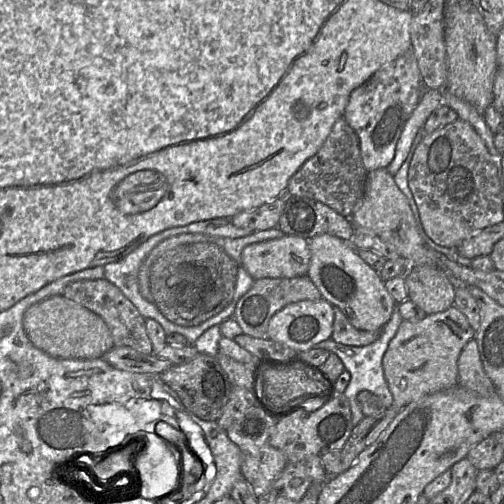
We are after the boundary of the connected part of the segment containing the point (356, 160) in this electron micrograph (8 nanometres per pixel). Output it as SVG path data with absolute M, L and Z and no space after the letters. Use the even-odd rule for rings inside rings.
M338 119L319 151L309 158L290 178L286 195L309 198L326 204L340 215L350 218L361 205L367 181L359 146L354 130L343 119Z

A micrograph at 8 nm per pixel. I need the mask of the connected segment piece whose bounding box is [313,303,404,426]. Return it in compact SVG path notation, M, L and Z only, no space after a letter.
M396 303L396 306L391 315L390 320L386 323L386 325L380 331L379 338L372 344L367 345L367 346L362 346L362 347L348 346L348 345L343 345L341 343L338 343L330 338L328 340L325 340L316 344L313 347L313 348L322 348L331 353L336 354L340 358L340 360L343 362L346 371L350 373L351 379L345 391L343 392L343 395L350 402L352 423L354 426L358 424L359 422L361 422L362 419L364 418L364 415L362 414L356 400L356 397L359 392L366 390L373 393L381 400L381 402L383 403L386 409L389 409L390 407L392 407L394 403L393 396L389 390L388 384L384 377L382 359L388 348L389 342L397 333L397 330L400 324L402 323L402 321L404 320L402 319L399 313L398 304Z

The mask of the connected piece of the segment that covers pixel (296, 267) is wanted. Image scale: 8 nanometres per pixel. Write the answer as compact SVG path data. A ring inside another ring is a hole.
M298 236L252 243L242 252L242 265L255 281L307 276L310 260L308 240Z

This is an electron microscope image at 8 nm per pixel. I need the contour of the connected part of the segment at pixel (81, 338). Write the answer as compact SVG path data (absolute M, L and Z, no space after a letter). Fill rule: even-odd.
M62 295L48 297L30 306L23 316L23 328L30 342L52 358L101 358L114 347L111 333L104 320Z

